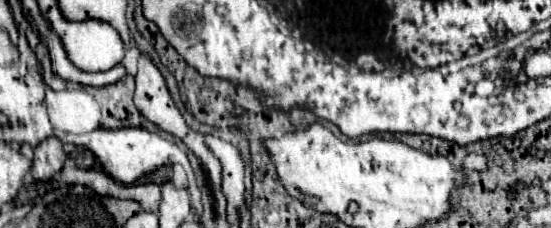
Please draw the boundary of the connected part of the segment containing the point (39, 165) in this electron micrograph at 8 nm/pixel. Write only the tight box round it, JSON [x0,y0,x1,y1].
[33,137,67,181]

